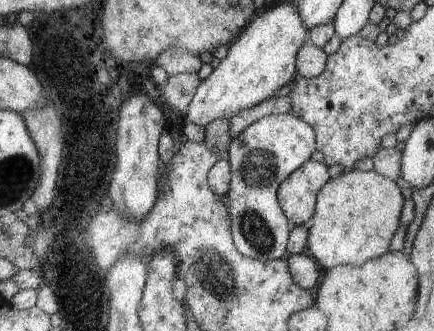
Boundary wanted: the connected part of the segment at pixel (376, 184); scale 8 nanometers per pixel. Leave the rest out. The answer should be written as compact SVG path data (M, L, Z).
M353 168L350 172L331 178L317 194L315 213L308 224L307 254L319 264L323 272L338 265L360 266L367 260L382 256L388 252L390 240L400 225L399 216L404 203L396 181L378 174L374 169L361 171Z

